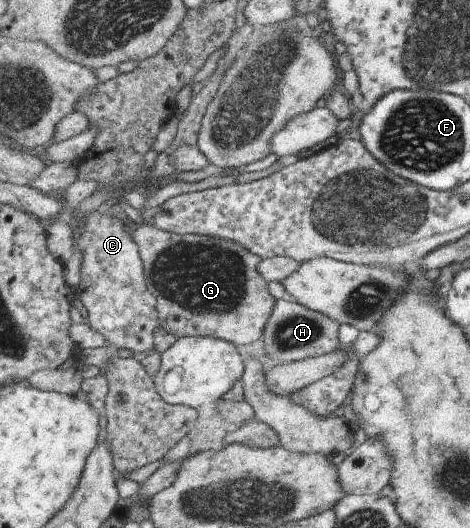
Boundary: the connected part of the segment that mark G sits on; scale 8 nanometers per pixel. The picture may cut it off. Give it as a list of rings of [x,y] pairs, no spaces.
[[[156,225],[134,227],[133,235],[145,260],[149,287],[158,297],[161,326],[168,333],[173,334],[177,340],[184,337],[207,337],[224,339],[237,345],[250,344],[262,338],[273,318],[278,300],[271,291],[271,282],[260,272],[261,256],[234,241],[206,235],[182,236]]]

